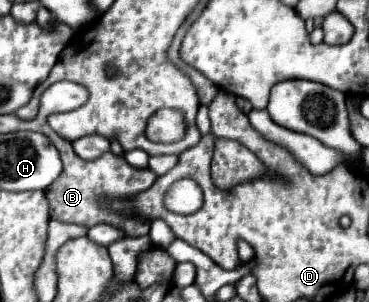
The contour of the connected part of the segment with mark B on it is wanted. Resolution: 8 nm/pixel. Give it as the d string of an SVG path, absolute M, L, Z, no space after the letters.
M52 134L50 142L56 146L60 152L64 170L60 178L46 190L46 198L50 200L50 216L60 220L60 222L72 222L72 224L84 224L84 226L96 226L96 224L112 224L118 226L126 232L126 236L146 236L150 232L150 222L136 218L136 216L126 216L118 214L112 210L102 208L100 198L132 198L144 190L148 190L156 182L156 174L150 168L134 168L126 162L124 156L114 156L112 152L106 152L104 156L88 162L82 160L78 154L74 154L72 142L64 140L58 135Z

